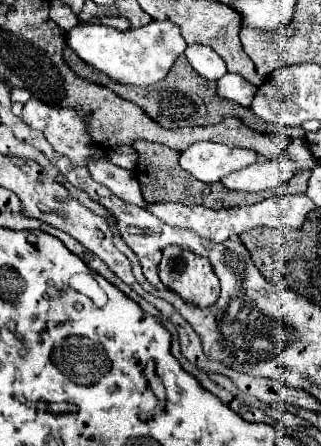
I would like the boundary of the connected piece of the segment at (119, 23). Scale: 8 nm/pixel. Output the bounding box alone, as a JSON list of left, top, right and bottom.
[90,16,130,30]

